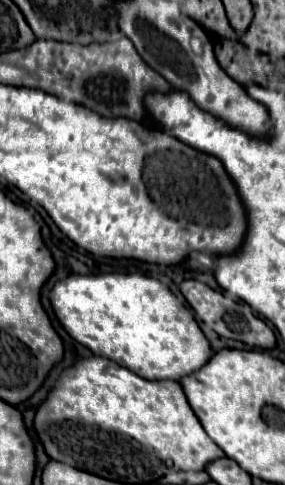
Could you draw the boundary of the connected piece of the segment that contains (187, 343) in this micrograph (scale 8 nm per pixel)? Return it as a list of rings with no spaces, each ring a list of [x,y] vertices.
[[[74,274],[52,288],[50,302],[74,340],[146,380],[178,382],[198,372],[214,354],[184,298],[145,274]]]

